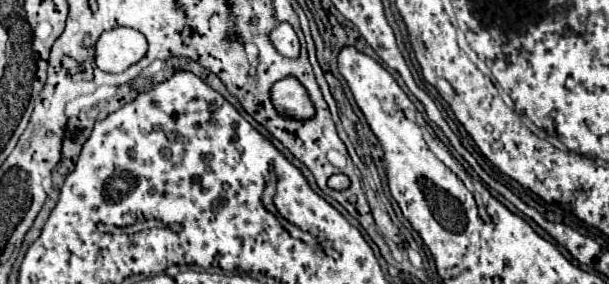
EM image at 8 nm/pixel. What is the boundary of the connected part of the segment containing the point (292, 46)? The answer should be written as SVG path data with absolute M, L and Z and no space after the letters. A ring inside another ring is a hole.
M279 22L275 26L275 30L271 32L271 42L281 56L287 56L287 58L297 58L299 56L299 50L301 50L299 38L287 22Z

